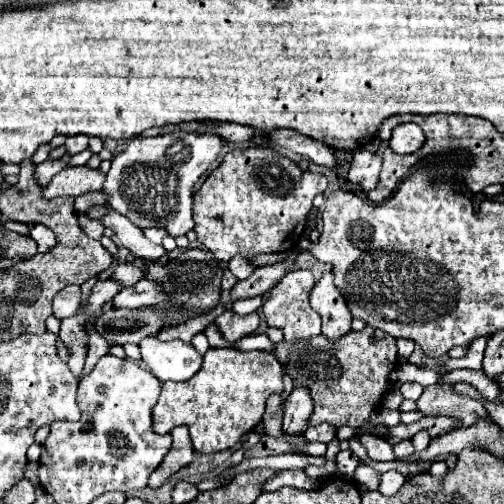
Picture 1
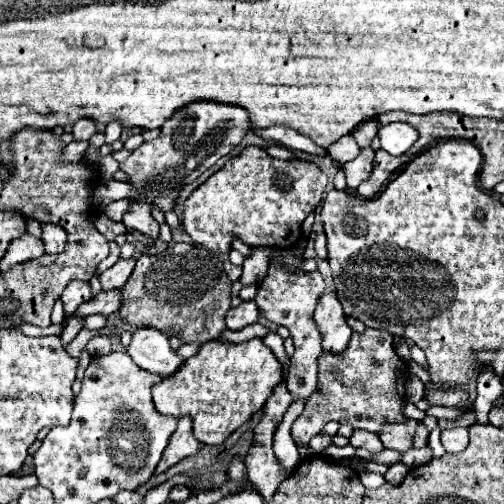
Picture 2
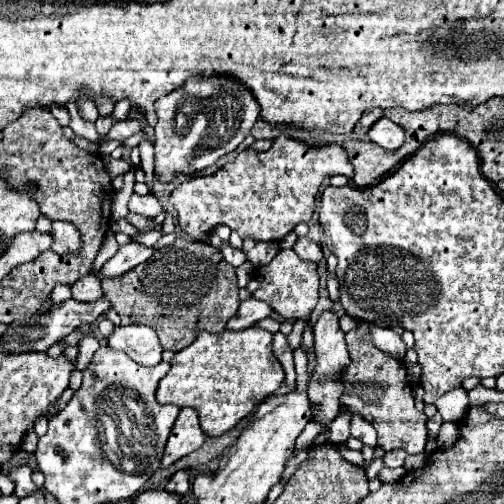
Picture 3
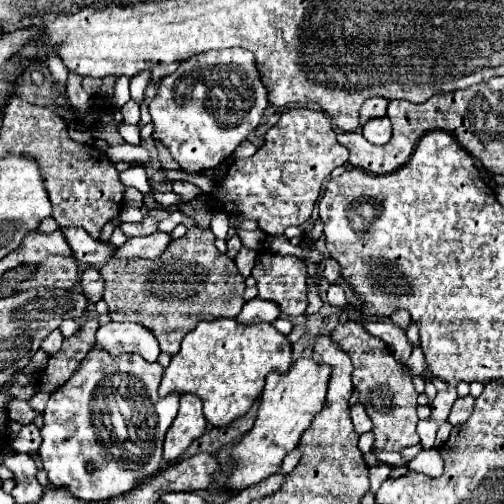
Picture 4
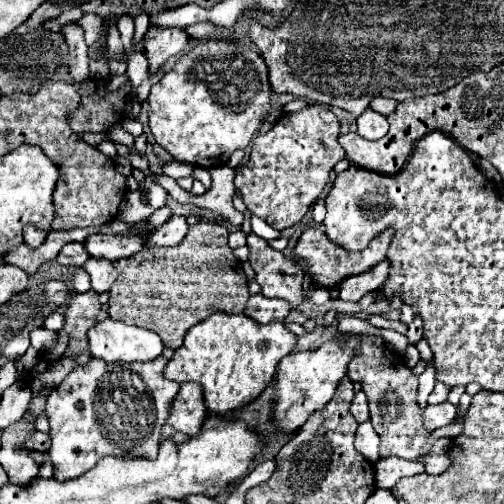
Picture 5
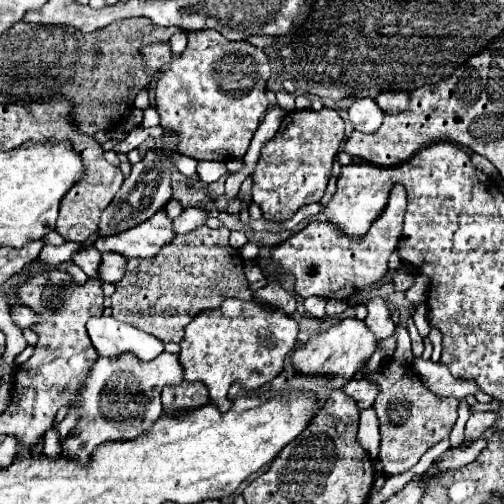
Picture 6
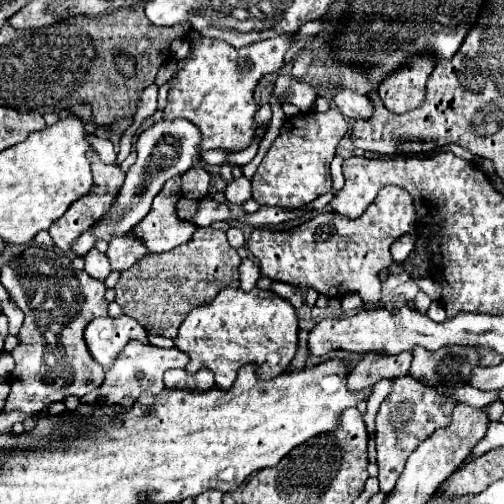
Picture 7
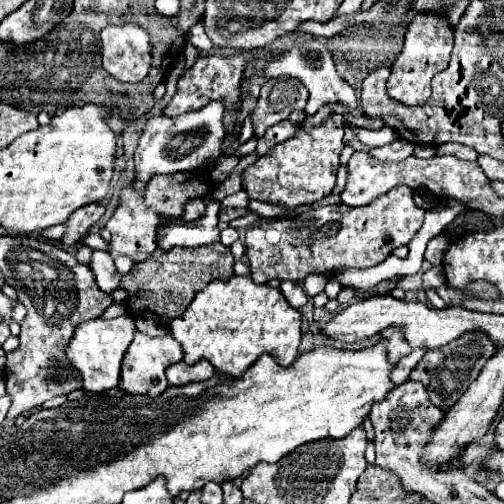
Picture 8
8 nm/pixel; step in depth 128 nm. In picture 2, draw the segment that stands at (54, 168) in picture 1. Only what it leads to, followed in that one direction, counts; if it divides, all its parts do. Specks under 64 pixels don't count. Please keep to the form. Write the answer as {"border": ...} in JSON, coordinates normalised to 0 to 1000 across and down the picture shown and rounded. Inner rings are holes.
{"border":[[[139,282],[127,302],[123,302],[123,321],[127,325],[143,325],[143,321],[159,321],[167,313],[167,302],[175,294],[175,282]]]}

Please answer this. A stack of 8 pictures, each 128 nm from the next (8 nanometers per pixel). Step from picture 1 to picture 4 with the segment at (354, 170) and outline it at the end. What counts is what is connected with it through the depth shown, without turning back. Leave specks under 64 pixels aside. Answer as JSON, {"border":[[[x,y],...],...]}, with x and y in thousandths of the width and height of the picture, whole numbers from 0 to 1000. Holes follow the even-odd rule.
{"border":[[[575,218],[556,230],[548,250],[540,250],[528,262],[524,290],[500,310],[500,313],[472,313],[464,325],[444,341],[440,357],[425,365],[425,377],[409,385],[405,401],[417,397],[421,421],[448,421],[448,425],[480,425],[492,437],[512,440],[516,456],[532,468],[560,468],[571,448],[595,448],[603,444],[627,405],[627,393],[635,385],[639,357],[655,349],[655,341],[679,325],[690,321],[690,298],[671,286],[667,262],[655,246],[655,234],[639,222],[623,218]],[[353,357],[353,361],[345,361],[345,365],[341,365],[341,381],[345,381],[345,385],[353,385],[357,405],[381,401],[385,393],[393,393],[393,389],[401,389],[401,385],[405,385],[393,369],[385,369],[381,361],[369,361],[369,357]]]}

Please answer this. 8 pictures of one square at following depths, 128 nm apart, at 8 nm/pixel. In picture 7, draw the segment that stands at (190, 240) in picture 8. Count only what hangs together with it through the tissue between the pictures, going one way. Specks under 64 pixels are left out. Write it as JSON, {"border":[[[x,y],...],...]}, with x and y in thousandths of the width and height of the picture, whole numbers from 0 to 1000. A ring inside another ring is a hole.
{"border":[[[349,349],[325,365],[294,429],[270,444],[270,452],[262,452],[262,460],[286,476],[286,488],[298,504],[337,500],[341,492],[381,476],[389,448],[357,437],[349,425],[347,407],[359,389],[359,351]]]}

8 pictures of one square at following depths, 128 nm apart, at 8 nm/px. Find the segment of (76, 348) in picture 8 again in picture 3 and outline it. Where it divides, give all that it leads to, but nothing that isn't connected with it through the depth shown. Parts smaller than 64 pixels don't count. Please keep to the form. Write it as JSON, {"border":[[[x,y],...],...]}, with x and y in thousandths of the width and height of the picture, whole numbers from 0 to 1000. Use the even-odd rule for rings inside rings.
{"border":[[[238,647],[214,671],[214,687],[242,694],[282,726],[310,726],[321,714],[321,687],[298,647]]]}

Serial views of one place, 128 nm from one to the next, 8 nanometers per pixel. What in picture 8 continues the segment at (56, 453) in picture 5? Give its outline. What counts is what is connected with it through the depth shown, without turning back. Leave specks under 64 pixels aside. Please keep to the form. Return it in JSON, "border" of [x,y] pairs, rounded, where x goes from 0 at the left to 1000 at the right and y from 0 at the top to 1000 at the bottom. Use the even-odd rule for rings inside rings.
{"border":[[[266,659],[266,675],[254,687],[254,698],[242,714],[242,738],[238,738],[238,762],[234,770],[250,782],[282,782],[282,786],[317,786],[333,770],[333,754],[325,746],[325,734],[337,722],[349,722],[365,710],[361,687],[333,663],[321,671],[298,671],[282,659]]]}

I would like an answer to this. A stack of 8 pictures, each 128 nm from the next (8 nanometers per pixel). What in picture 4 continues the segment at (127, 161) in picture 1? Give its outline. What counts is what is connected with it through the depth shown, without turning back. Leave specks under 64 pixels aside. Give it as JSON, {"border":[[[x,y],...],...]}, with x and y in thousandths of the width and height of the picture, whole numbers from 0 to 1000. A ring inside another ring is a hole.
{"border":[[[480,95],[452,99],[417,99],[389,107],[381,119],[357,127],[357,135],[329,151],[310,179],[306,198],[298,202],[298,230],[306,242],[306,274],[313,274],[341,306],[361,335],[377,341],[401,341],[405,333],[425,333],[444,321],[476,282],[484,282],[496,262],[520,242],[524,218],[532,210],[524,167],[516,163],[500,103]],[[244,411],[238,421],[238,433],[242,440],[278,440],[286,427],[276,413],[268,411]]]}

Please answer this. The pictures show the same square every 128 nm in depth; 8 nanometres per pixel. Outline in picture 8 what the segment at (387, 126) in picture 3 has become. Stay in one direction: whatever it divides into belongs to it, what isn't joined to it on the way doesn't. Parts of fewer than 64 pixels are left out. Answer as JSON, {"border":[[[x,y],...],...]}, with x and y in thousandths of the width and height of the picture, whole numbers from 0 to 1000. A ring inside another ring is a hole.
{"border":[[[607,75],[607,79],[591,83],[579,99],[552,103],[552,107],[532,123],[532,131],[528,131],[528,151],[532,151],[532,155],[548,155],[548,151],[556,151],[556,147],[595,155],[595,163],[611,175],[611,183],[615,183],[615,194],[611,194],[611,206],[607,206],[607,226],[611,226],[611,230],[615,230],[615,226],[627,226],[643,206],[655,206],[655,202],[679,202],[679,206],[690,210],[694,218],[706,218],[706,214],[710,214],[710,194],[706,194],[702,175],[671,151],[655,103],[643,95],[643,87],[639,87],[631,75]]]}

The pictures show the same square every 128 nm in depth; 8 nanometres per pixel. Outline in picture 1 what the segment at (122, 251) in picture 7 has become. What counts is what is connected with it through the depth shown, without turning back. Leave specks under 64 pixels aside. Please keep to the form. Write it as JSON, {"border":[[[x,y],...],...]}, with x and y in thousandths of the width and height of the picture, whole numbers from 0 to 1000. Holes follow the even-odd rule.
{"border":[[[139,563],[131,567],[127,575],[119,575],[107,595],[103,595],[103,623],[123,635],[123,631],[135,631],[143,627],[155,611],[159,611],[159,599],[163,599],[163,583],[159,583],[159,567],[151,563]]]}

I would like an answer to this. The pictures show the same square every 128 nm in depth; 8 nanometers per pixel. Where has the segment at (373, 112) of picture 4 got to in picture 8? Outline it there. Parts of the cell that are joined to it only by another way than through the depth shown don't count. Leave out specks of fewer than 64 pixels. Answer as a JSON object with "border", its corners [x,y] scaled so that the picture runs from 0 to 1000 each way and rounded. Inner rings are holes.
{"border":[[[829,28],[810,52],[802,95],[778,131],[778,147],[766,167],[770,190],[802,210],[837,210],[853,194],[853,159],[861,155],[861,147],[869,147],[889,131],[897,79],[901,63],[877,32]]]}

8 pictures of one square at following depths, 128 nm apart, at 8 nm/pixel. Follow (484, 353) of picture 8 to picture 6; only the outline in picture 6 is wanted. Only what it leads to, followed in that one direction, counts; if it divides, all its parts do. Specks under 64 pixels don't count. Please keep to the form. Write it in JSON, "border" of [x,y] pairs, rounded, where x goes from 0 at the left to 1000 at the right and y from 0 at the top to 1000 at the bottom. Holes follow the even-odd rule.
{"border":[[[810,631],[810,659],[813,659],[813,671],[817,671],[821,710],[833,710],[833,706],[837,706],[837,694],[841,694],[841,679],[837,679],[837,671],[825,663],[825,647],[821,647],[821,635],[817,635],[817,631]]]}

